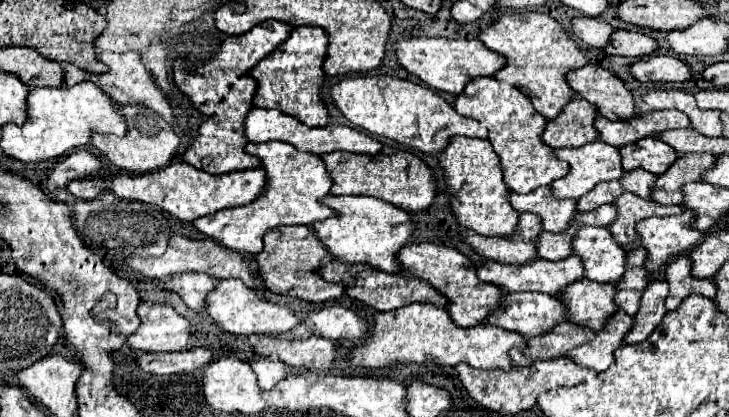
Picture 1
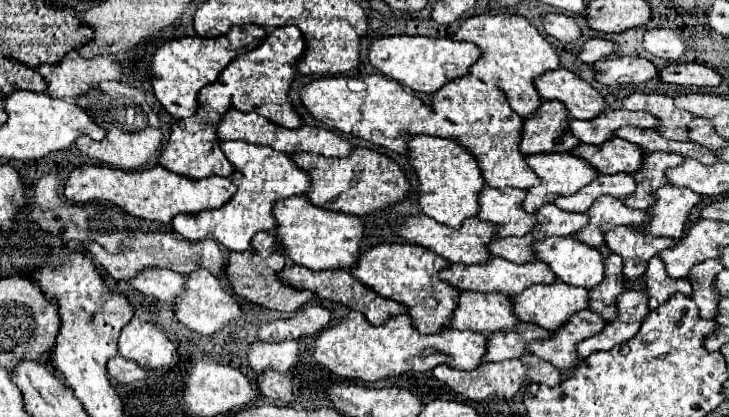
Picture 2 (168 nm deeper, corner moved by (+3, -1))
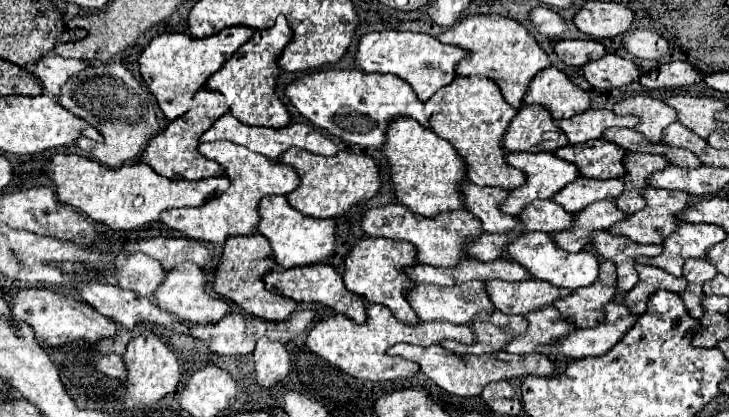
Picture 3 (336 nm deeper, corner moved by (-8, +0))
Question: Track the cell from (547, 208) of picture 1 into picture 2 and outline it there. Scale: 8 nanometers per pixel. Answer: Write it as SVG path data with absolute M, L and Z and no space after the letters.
M484 187L478 193L478 217L496 225L496 237L510 237L510 235L526 235L532 225L536 225L536 217L524 213L522 201L526 191L504 187L492 189Z

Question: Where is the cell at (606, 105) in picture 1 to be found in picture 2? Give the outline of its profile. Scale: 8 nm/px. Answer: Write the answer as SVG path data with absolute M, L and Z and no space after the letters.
M566 69L538 75L534 87L542 99L564 103L568 115L574 119L590 119L606 109L602 95Z

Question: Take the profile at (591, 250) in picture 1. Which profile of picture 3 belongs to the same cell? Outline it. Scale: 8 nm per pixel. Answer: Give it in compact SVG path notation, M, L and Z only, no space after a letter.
M547 232L521 234L519 238L511 240L511 244L505 248L505 252L513 262L519 262L521 266L525 266L535 280L547 280L555 286L563 286L569 290L589 286L599 278L599 264L601 262L595 254L591 254L587 250L577 252L577 254L565 252L563 248L559 248L555 244L555 240L551 240L551 234L547 234Z

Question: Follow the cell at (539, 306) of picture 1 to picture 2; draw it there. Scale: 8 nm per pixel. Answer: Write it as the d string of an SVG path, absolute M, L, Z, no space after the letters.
M460 291L458 305L444 327L492 333L496 329L512 329L516 323L518 319L512 313L512 301L508 295Z

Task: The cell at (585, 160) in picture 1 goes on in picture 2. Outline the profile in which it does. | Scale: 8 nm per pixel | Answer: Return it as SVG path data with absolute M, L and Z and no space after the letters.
M538 153L538 155L528 155L524 161L540 177L540 185L530 187L526 191L526 199L522 201L522 209L526 213L534 213L534 209L538 209L544 203L552 203L560 195L572 195L580 191L596 177L596 171L590 165L584 165L584 161L580 161L578 157L572 157L570 153Z

